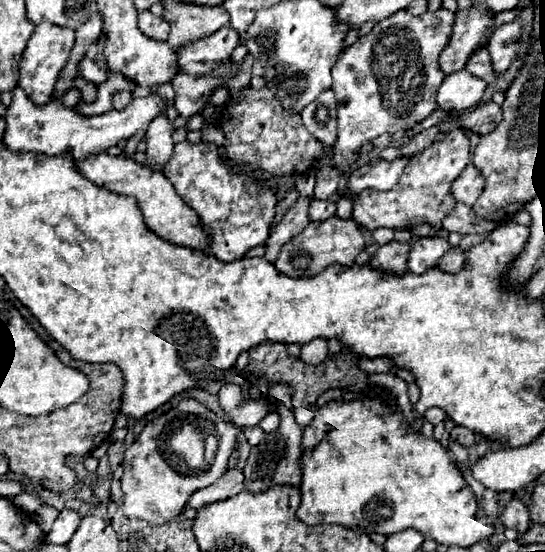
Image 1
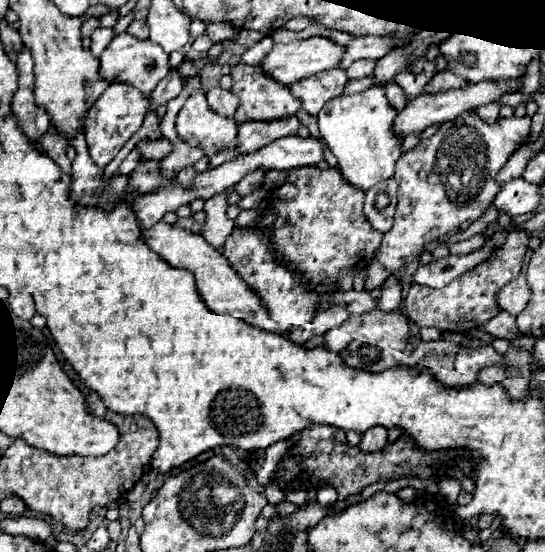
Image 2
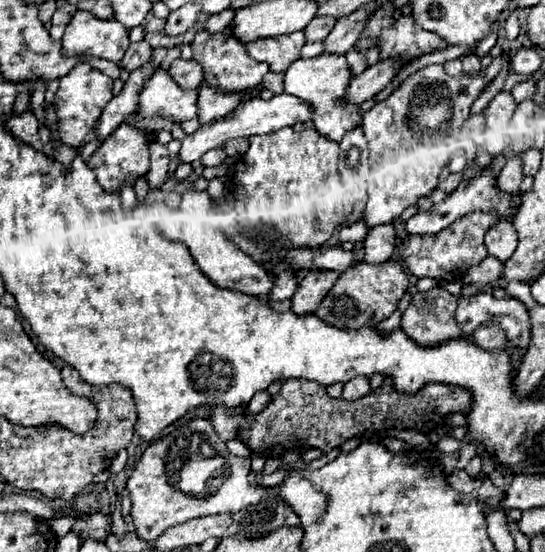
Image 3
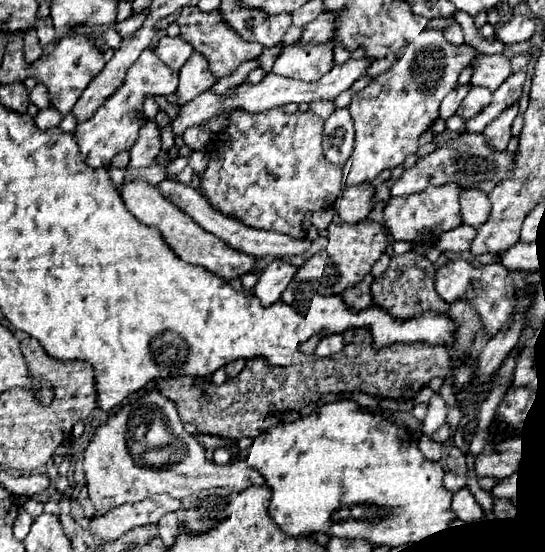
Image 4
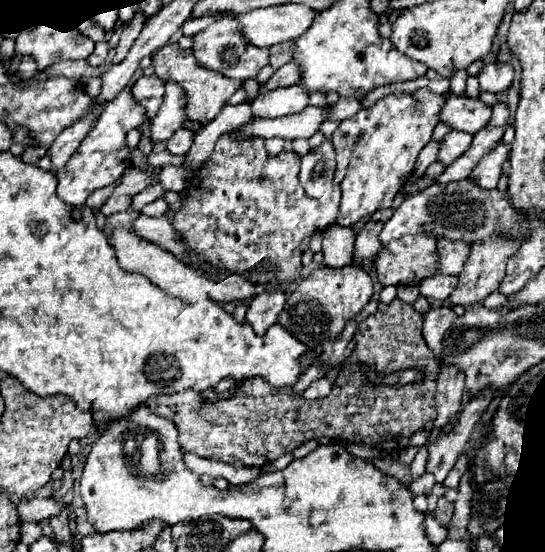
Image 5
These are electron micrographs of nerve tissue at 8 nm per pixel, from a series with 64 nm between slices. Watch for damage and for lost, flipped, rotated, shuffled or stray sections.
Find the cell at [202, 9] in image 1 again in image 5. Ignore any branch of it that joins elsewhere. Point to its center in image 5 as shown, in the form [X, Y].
[207, 92]

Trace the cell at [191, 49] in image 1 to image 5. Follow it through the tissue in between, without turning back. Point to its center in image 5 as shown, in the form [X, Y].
[171, 117]

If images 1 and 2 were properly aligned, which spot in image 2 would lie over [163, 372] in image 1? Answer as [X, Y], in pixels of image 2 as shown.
[195, 431]

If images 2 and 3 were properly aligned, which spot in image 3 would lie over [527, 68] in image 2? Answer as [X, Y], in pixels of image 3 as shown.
[489, 15]

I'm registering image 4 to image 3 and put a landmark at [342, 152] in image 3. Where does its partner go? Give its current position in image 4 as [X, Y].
[329, 134]

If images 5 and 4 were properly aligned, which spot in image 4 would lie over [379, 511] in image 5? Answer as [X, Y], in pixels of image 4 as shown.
[392, 464]

